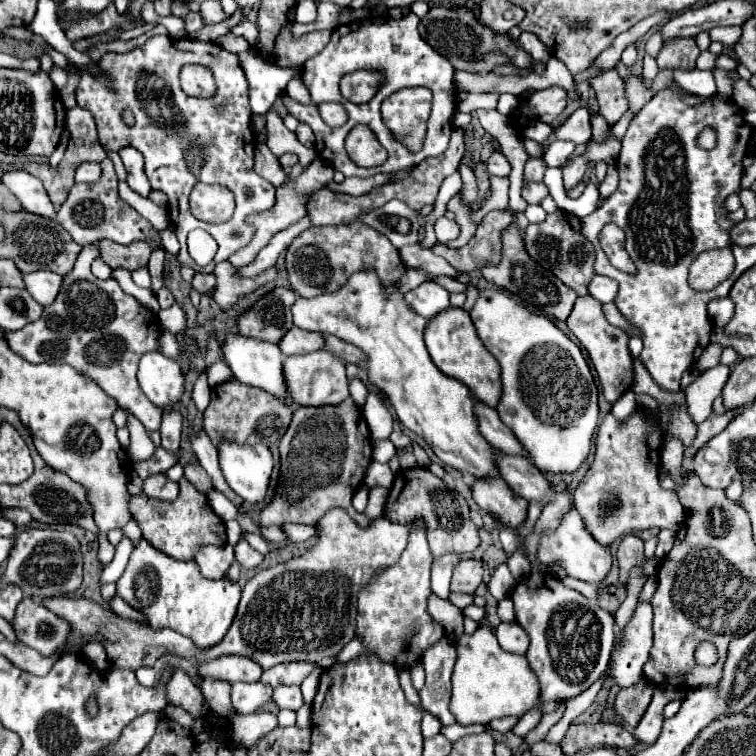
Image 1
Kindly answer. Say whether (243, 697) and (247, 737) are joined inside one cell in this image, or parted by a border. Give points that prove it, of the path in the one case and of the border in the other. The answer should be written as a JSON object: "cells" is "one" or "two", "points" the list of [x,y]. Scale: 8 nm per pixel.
{"cells":"two","points":[[234,714],[248,715],[251,713],[256,713],[258,710],[262,710]]}

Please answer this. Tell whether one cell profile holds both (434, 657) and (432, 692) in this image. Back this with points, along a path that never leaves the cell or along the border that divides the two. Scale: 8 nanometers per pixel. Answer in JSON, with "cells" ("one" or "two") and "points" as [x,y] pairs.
{"cells":"one","points":[[431,675]]}

